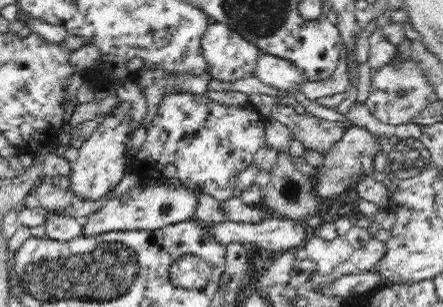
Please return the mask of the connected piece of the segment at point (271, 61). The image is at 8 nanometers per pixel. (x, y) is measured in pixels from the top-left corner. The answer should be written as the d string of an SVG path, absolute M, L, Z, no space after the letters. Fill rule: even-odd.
M261 52L255 64L255 76L278 90L299 90L308 80L299 66L290 60Z

